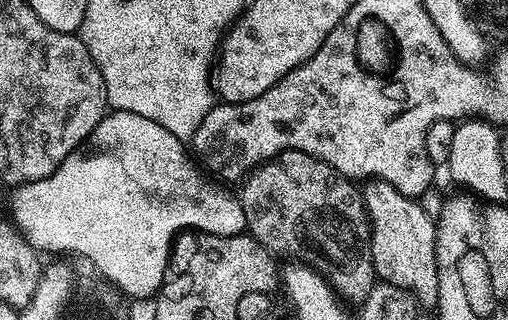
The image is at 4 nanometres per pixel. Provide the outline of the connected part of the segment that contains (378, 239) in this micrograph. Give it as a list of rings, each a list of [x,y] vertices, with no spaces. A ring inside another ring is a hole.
[[[370,181],[361,188],[362,201],[366,205],[366,214],[370,217],[370,252],[374,261],[375,276],[381,282],[391,283],[399,290],[419,295],[426,299],[435,294],[438,286],[438,266],[434,263],[434,229],[435,220],[430,218],[418,201],[411,196],[402,195],[392,185]]]

